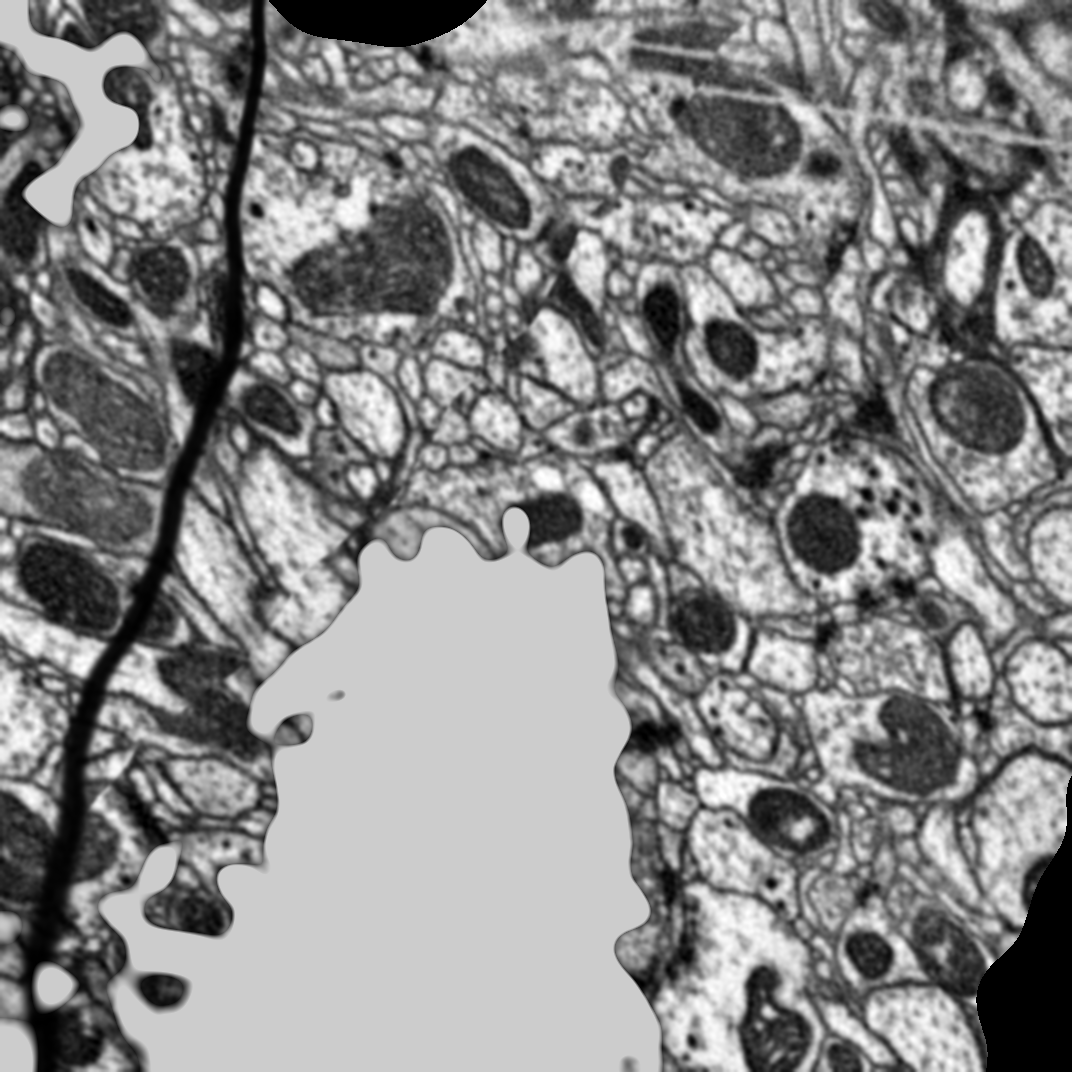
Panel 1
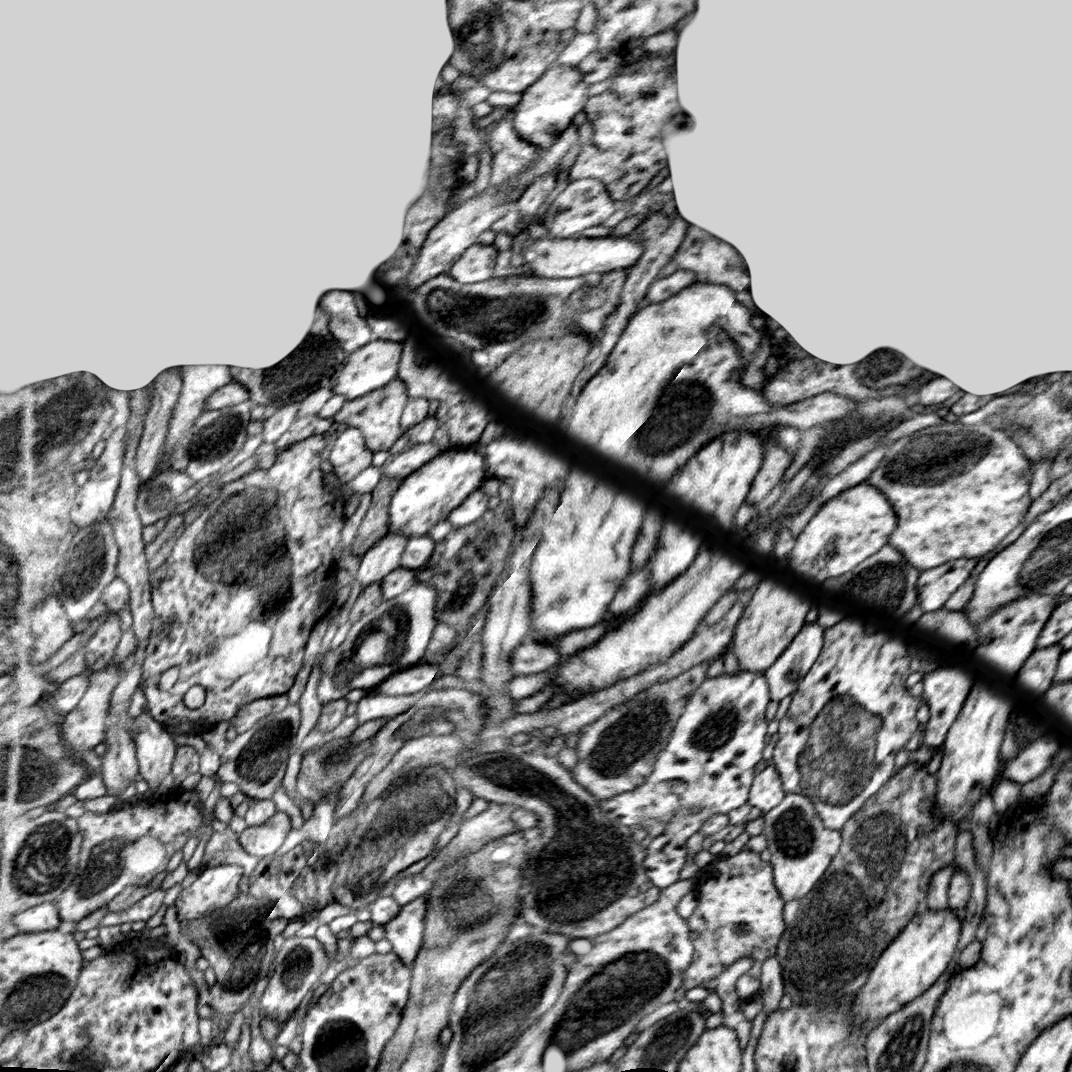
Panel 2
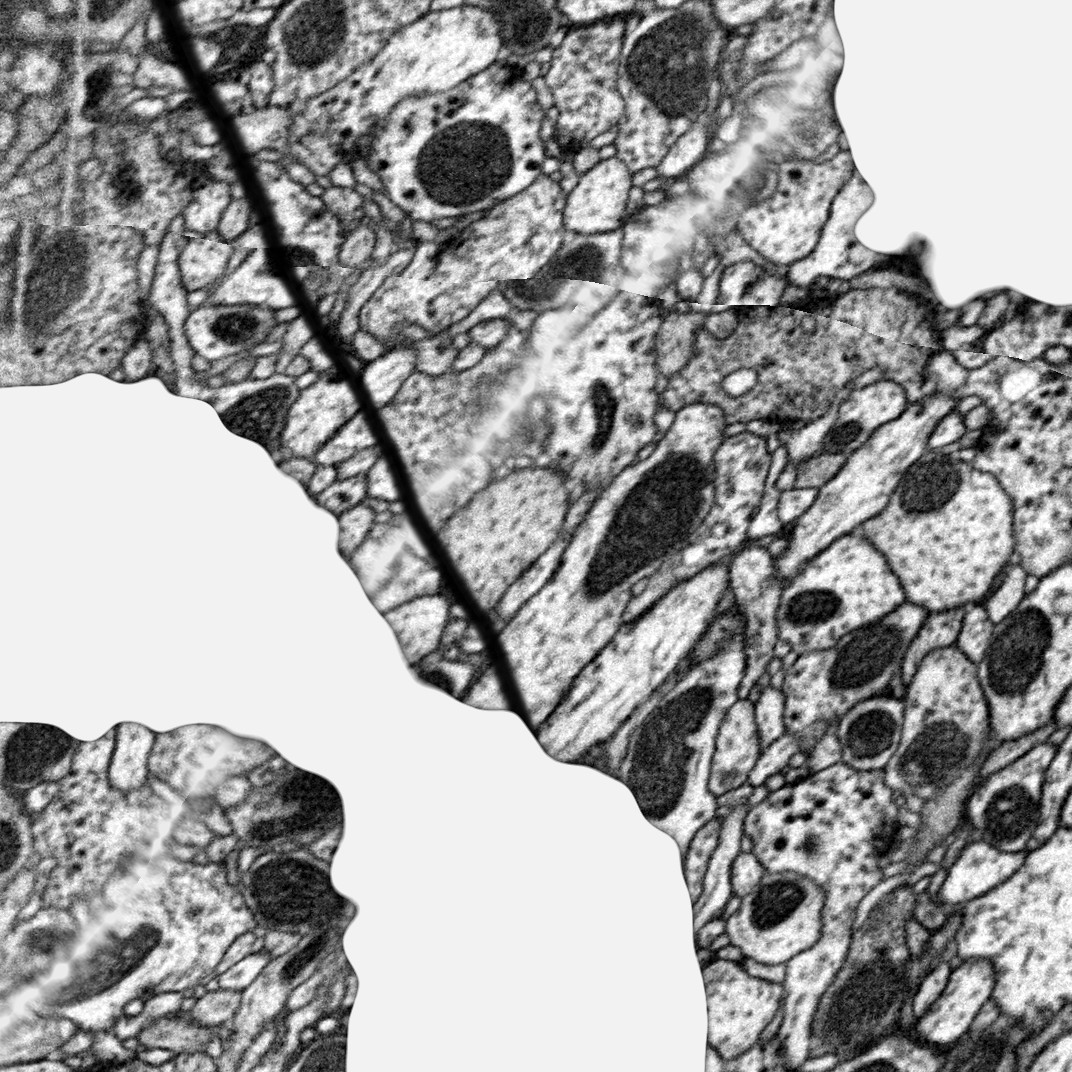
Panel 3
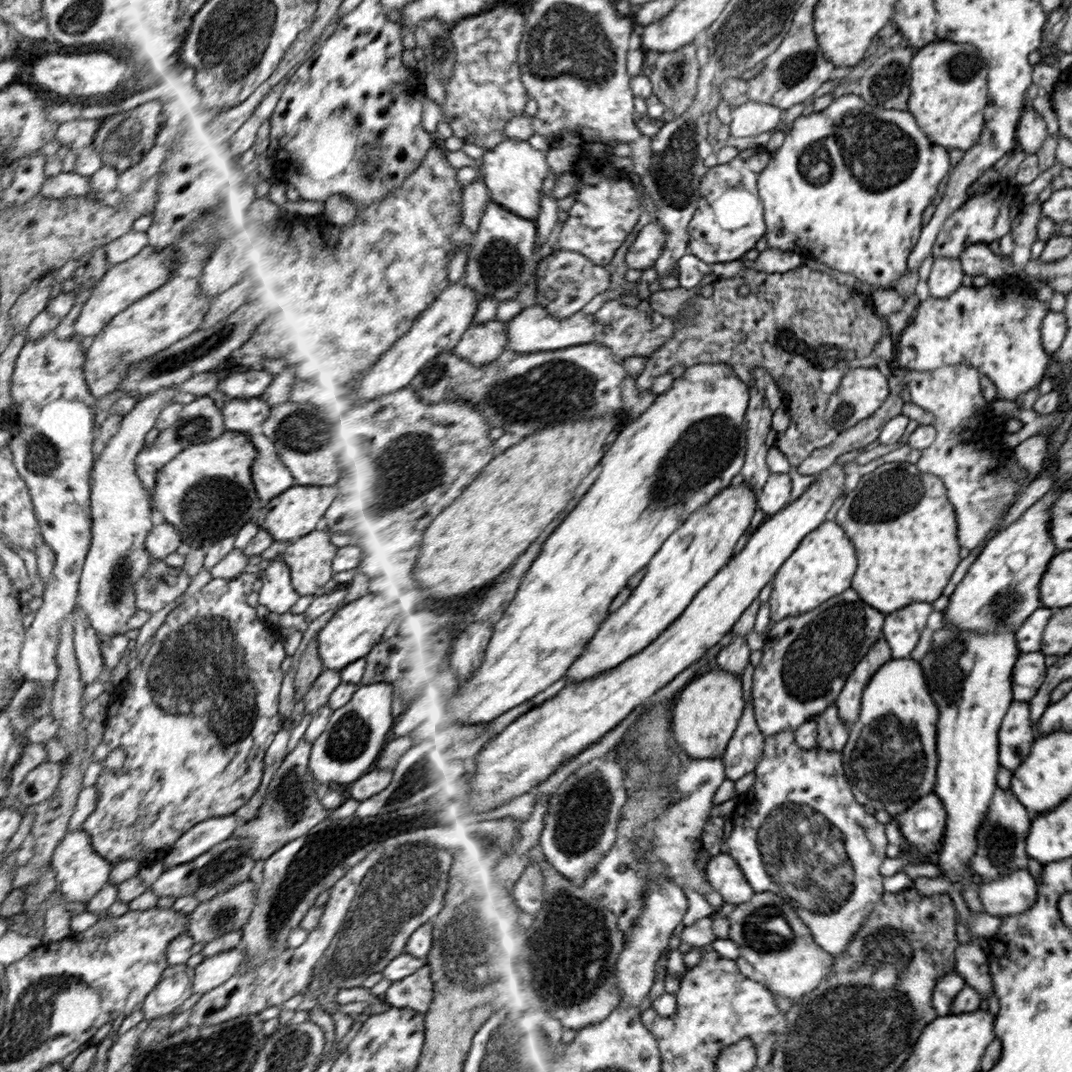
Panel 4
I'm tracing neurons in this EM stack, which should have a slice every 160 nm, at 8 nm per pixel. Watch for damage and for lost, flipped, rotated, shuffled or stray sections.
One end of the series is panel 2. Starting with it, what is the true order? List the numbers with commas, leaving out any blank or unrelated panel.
2, 4, 1, 3

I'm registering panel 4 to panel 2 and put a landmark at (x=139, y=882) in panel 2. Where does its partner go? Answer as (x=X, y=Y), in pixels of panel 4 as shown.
(x=64, y=1042)

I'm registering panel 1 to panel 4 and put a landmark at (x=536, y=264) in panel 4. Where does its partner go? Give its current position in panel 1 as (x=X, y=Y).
(x=704, y=651)

